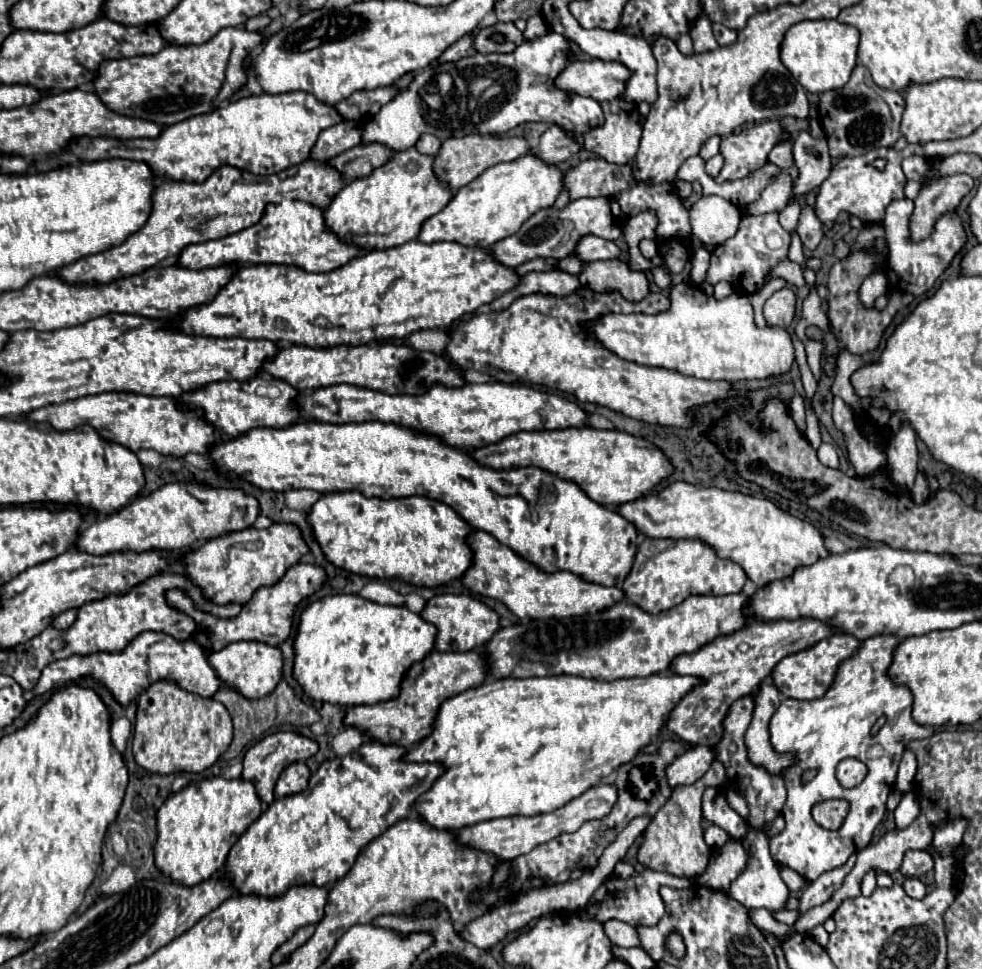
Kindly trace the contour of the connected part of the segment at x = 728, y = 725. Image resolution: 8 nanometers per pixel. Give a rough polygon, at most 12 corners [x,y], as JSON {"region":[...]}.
{"region":[[737,699],[713,747],[727,781],[749,805],[747,823],[763,829],[787,795],[781,775],[753,765],[743,737],[753,699]]}

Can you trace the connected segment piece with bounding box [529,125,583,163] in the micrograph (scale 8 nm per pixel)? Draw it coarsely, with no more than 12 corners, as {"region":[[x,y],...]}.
{"region":[[551,125],[531,147],[545,163],[569,159],[583,147],[557,125]]}

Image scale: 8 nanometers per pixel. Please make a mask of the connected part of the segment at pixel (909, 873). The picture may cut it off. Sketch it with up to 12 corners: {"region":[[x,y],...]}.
{"region":[[907,851],[899,871],[921,877],[933,869],[929,851]]}

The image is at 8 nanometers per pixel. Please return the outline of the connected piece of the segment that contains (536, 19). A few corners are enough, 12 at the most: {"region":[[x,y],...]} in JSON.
{"region":[[541,15],[527,19],[523,37],[527,41],[545,35],[547,29]]}

